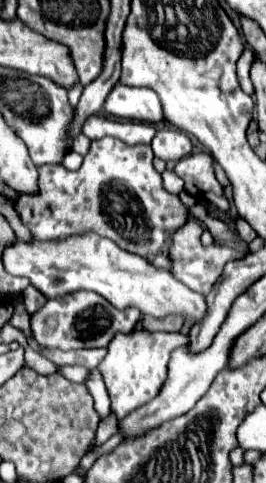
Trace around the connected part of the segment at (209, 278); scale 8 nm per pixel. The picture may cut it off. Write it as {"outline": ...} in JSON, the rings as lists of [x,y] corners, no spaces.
{"outline":[[[188,221],[184,227],[180,227],[174,233],[174,243],[170,247],[170,259],[172,259],[172,273],[176,275],[176,279],[180,279],[184,285],[192,287],[194,291],[200,291],[202,295],[206,295],[212,285],[216,283],[216,279],[222,275],[222,269],[228,261],[242,257],[242,253],[238,253],[232,247],[220,247],[220,245],[210,245],[210,247],[202,247],[200,243],[200,233],[204,229],[196,223],[196,221]]]}

